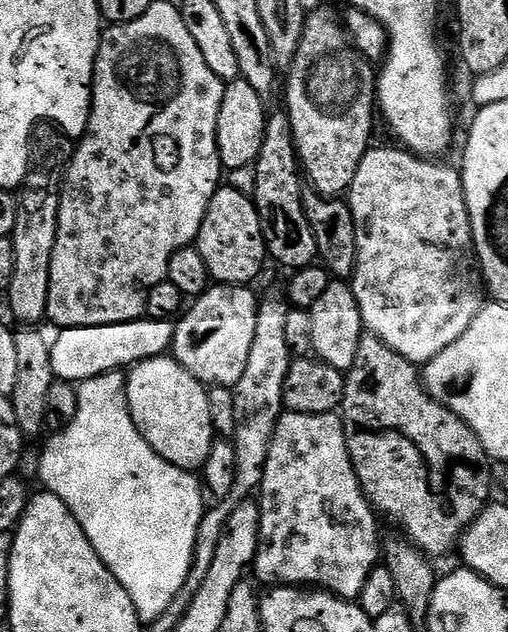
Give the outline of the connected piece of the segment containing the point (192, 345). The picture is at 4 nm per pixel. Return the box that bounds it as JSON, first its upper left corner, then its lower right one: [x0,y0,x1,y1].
[172,285,259,387]

